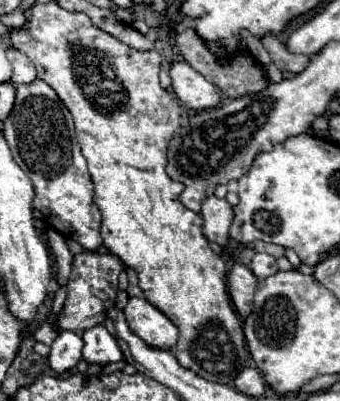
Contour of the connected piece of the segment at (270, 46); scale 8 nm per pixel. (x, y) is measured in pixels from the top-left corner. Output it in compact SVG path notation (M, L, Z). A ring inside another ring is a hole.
M267 35L261 39L263 47L269 51L271 55L271 61L281 69L281 71L287 71L287 73L301 73L301 69L305 69L309 57L307 55L297 55L297 53L291 53L283 41L279 41L277 37L273 35Z

